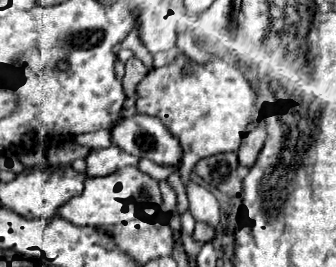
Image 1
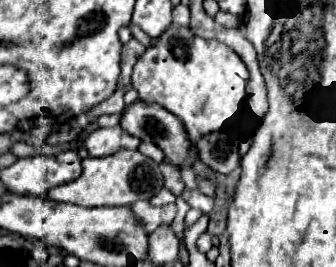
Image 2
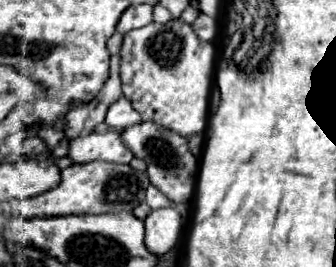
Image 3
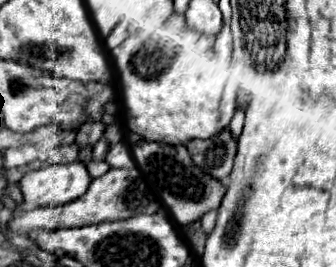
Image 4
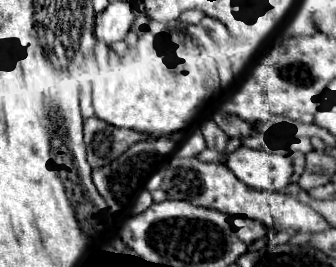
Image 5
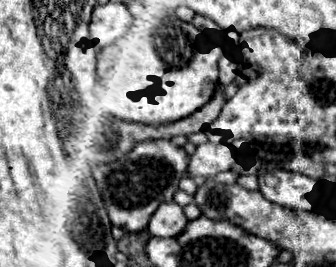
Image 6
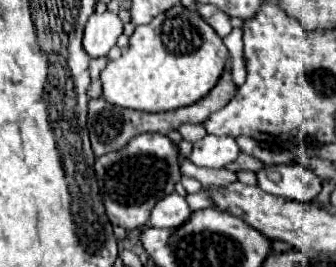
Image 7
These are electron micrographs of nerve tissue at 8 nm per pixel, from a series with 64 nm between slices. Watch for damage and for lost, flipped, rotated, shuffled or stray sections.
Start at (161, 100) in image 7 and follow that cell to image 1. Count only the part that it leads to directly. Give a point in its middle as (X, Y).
(207, 107)

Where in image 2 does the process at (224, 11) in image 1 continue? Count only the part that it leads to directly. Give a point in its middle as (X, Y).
(235, 4)

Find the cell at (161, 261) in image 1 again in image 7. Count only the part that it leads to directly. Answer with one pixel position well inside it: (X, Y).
(172, 211)

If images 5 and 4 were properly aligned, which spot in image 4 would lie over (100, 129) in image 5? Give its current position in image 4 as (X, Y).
(222, 131)

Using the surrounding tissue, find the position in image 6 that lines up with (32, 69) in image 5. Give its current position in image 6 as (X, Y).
(27, 58)

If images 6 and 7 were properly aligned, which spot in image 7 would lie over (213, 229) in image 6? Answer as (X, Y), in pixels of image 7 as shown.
(215, 223)

